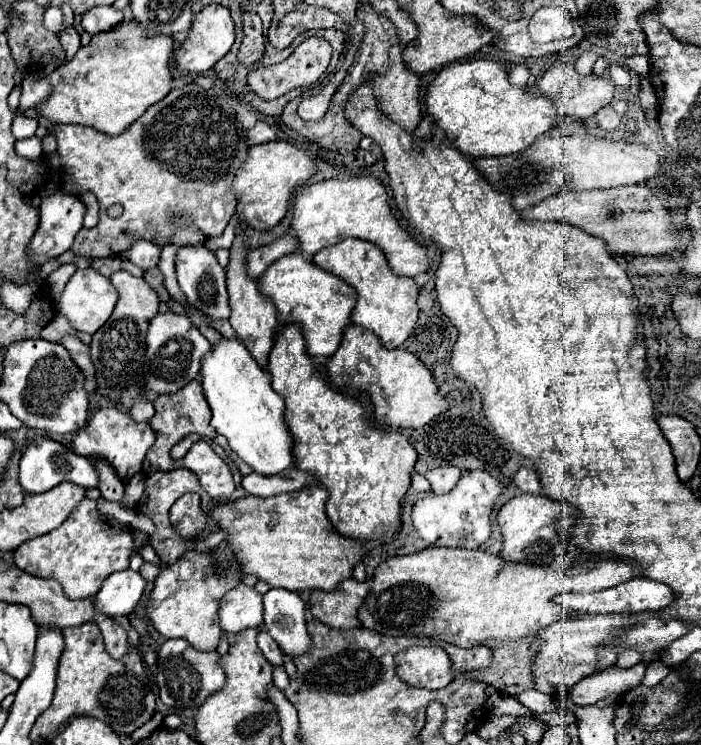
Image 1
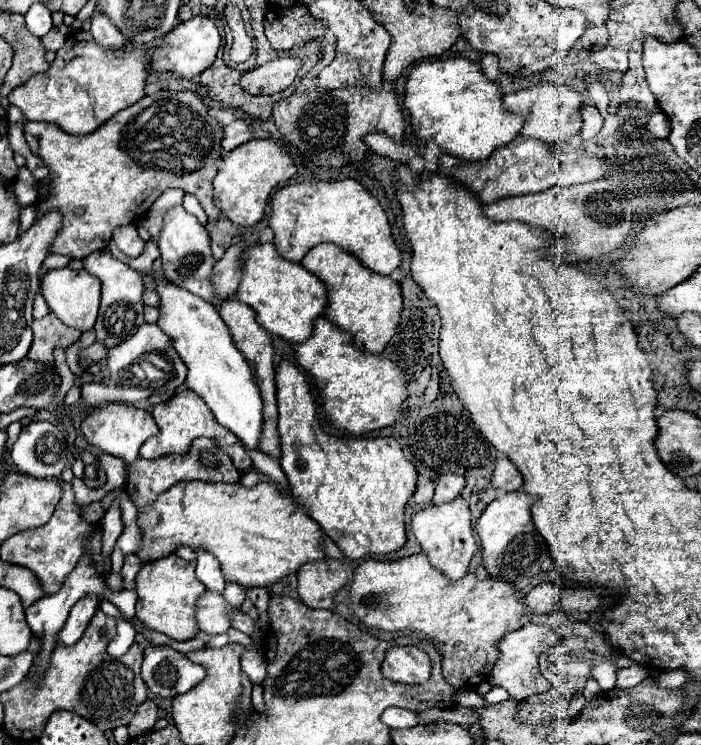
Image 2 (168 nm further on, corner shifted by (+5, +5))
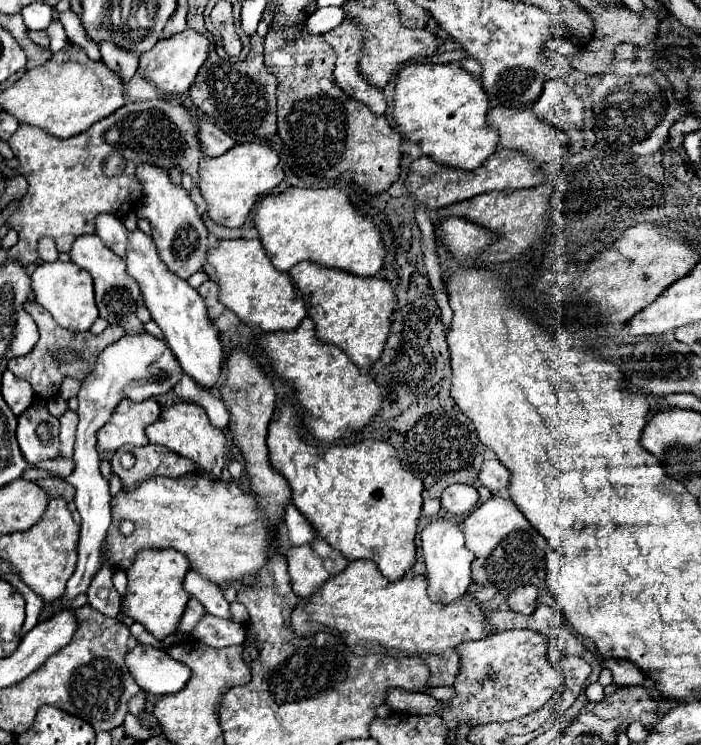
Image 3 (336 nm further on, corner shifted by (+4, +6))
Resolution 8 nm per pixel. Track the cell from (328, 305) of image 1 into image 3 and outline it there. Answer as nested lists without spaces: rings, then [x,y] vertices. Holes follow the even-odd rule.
[[[259,239],[219,241],[215,249],[207,251],[203,271],[209,279],[219,283],[221,303],[247,325],[259,325],[267,333],[293,331],[307,315],[307,305],[301,299],[291,275],[273,267]]]

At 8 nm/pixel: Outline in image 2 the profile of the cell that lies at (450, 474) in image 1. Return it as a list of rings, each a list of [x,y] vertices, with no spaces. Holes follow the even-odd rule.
[[[440,476],[436,484],[436,494],[434,494],[434,504],[446,504],[452,502],[462,494],[466,486],[466,480],[462,476]]]

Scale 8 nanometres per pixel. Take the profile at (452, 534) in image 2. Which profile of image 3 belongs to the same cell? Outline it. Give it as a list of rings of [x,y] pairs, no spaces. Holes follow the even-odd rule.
[[[439,517],[437,521],[431,521],[421,531],[421,549],[427,565],[427,579],[429,579],[429,597],[435,603],[451,603],[465,595],[469,583],[471,583],[471,563],[475,555],[465,547],[463,529],[459,523]]]

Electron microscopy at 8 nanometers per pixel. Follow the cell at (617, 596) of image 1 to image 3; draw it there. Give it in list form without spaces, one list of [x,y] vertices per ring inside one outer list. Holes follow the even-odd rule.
[[[523,585],[523,587],[515,589],[509,595],[507,603],[509,603],[509,607],[513,611],[523,613],[523,615],[529,615],[529,613],[533,613],[533,609],[537,605],[537,597],[539,597],[539,589],[535,585]]]

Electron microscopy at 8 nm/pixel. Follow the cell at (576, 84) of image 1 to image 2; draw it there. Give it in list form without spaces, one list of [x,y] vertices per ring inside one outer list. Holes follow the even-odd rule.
[[[540,84],[534,88],[504,96],[504,108],[508,112],[516,112],[524,116],[524,126],[520,134],[526,138],[538,138],[548,144],[564,144],[570,140],[570,136],[580,132],[582,104],[584,104],[584,96],[580,92],[572,90],[570,86],[556,86],[556,84]]]

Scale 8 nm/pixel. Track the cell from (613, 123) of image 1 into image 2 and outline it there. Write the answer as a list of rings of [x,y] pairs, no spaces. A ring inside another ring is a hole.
[[[588,106],[588,108],[584,108],[582,116],[584,116],[584,118],[582,118],[582,120],[584,120],[584,124],[582,124],[580,136],[582,136],[582,140],[586,142],[586,140],[594,138],[594,136],[600,132],[600,128],[602,128],[604,120],[602,120],[600,112],[598,112],[594,106]]]

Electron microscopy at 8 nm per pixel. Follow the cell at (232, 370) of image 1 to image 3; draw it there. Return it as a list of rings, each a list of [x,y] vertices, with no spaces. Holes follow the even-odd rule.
[[[139,229],[129,233],[129,249],[127,249],[125,261],[127,261],[127,273],[139,283],[145,305],[151,311],[153,321],[161,327],[183,371],[203,391],[219,393],[219,387],[223,385],[223,375],[225,375],[225,355],[223,355],[219,331],[213,319],[209,317],[203,297],[185,279],[179,279],[175,273],[171,273],[165,267],[165,263],[157,255],[157,249],[151,237],[141,233]]]

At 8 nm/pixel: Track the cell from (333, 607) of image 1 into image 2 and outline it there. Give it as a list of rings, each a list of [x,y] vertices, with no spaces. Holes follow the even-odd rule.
[[[314,560],[298,568],[298,594],[310,608],[334,608],[332,596],[352,580],[352,564],[348,560]]]

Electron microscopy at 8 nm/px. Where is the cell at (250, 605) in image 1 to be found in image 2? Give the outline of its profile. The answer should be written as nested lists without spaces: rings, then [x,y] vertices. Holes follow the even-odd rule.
[[[204,590],[196,600],[196,624],[198,624],[198,630],[206,632],[210,636],[226,632],[230,628],[230,618],[228,618],[230,610],[238,610],[238,608],[230,606],[224,600],[224,596]]]

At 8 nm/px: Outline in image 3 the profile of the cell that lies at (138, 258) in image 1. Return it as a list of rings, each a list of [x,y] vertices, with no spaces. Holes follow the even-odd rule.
[[[99,215],[97,217],[97,235],[103,239],[103,243],[119,257],[125,257],[127,243],[129,243],[129,231],[125,223],[115,215]]]

